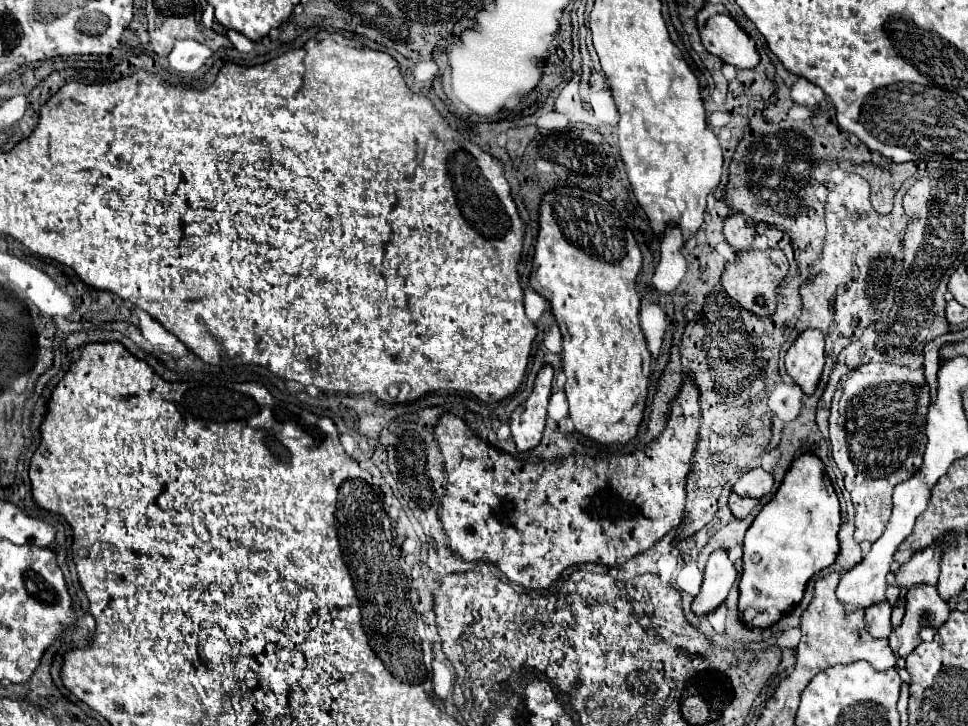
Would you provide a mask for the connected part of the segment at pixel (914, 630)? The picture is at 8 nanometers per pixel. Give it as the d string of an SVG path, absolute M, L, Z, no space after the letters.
M914 585L906 593L906 615L902 625L892 629L888 641L896 657L906 657L922 641L932 641L936 629L950 617L948 603L938 595L936 585Z

